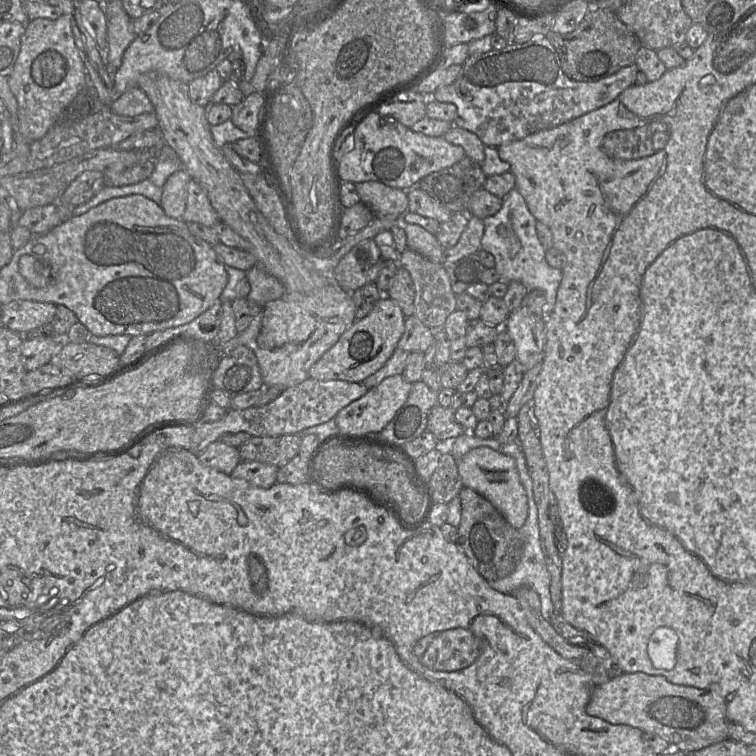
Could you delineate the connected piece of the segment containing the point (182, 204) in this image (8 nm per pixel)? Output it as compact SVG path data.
M183 167L172 173L162 186L160 206L165 214L174 219L182 219L186 208L187 186L190 174Z

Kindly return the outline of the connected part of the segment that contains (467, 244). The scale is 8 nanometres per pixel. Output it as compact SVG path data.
M469 216L468 225L457 244L450 249L444 249L442 264L457 262L470 254L478 253L482 249L484 230L482 219Z

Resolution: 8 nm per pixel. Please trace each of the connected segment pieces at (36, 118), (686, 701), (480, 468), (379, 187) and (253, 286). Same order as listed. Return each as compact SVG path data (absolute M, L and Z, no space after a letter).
M68 15L57 19L37 18L26 23L20 53L7 79L19 106L20 133L29 142L41 139L58 123L64 107L79 90L89 85Z
M624 672L613 677L608 682L593 688L586 712L611 724L626 724L642 732L655 733L668 741L672 749L679 749L686 753L729 739L726 705L719 696L707 689L671 683L662 675Z
M477 447L457 460L457 469L463 486L487 499L512 527L520 529L525 524L528 517L528 499L513 457L489 447Z
M381 182L355 183L360 202L366 204L376 218L401 218L408 211L407 191Z
M258 265L253 266L246 272L246 278L250 284L247 299L260 307L286 293L282 283L276 277L267 274Z

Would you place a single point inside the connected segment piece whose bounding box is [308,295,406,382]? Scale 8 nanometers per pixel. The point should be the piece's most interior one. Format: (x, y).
(363, 348)

